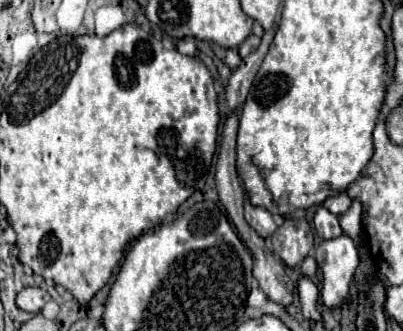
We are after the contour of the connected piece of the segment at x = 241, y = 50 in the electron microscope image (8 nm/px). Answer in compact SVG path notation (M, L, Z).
M250 34L250 36L248 36L248 38L238 46L238 54L240 54L240 58L248 56L250 52L254 52L258 46L260 46L260 38L254 36L254 34Z

